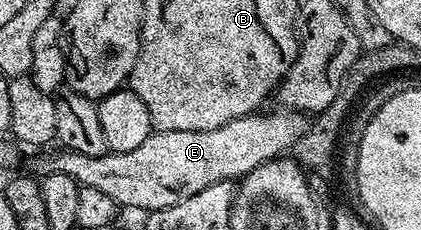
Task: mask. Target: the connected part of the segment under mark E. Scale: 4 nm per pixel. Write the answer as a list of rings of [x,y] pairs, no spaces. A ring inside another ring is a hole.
[[[277,111],[271,116],[251,114],[236,118],[224,126],[216,126],[216,130],[154,130],[136,150],[108,150],[102,156],[57,150],[40,157],[33,171],[39,177],[57,172],[68,174],[76,183],[108,194],[123,209],[143,208],[143,213],[149,214],[176,206],[176,202],[184,202],[184,198],[192,198],[192,194],[200,194],[200,190],[221,180],[237,181],[256,170],[256,166],[289,153],[306,133],[308,120],[300,112]]]

